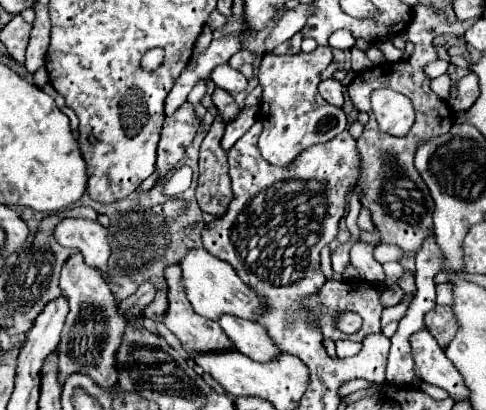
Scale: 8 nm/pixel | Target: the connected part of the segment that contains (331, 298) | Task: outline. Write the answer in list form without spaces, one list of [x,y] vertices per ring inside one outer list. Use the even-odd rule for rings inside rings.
[[[326,281],[318,295],[304,299],[304,305],[310,307],[310,309],[314,309],[314,311],[318,311],[320,315],[322,315],[322,309],[328,309],[328,313],[322,315],[320,321],[318,321],[318,325],[320,325],[320,329],[322,329],[322,333],[324,333],[326,339],[334,339],[334,341],[338,341],[338,339],[352,339],[352,341],[358,341],[358,343],[366,335],[378,333],[378,329],[380,329],[380,315],[382,315],[382,309],[384,309],[382,303],[380,303],[380,289],[376,289],[374,285],[370,285],[366,281],[350,281],[350,283],[346,283],[346,281]],[[344,311],[358,313],[364,319],[364,325],[362,325],[362,329],[358,333],[346,335],[346,333],[340,333],[336,329],[336,317],[340,313],[344,313]]]

